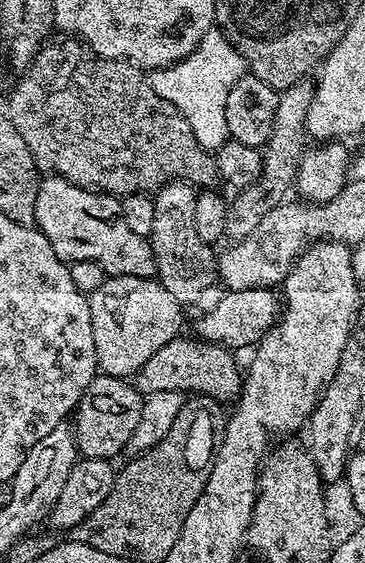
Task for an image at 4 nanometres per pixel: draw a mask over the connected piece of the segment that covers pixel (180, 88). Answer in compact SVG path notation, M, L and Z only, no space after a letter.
M213 28L204 33L190 56L175 62L173 66L147 71L147 76L150 88L154 88L162 100L174 104L182 116L186 116L186 124L190 124L190 132L194 132L200 147L214 152L223 142L229 141L226 96L230 96L230 88L234 88L244 73L246 67L240 53L230 45L220 29Z

